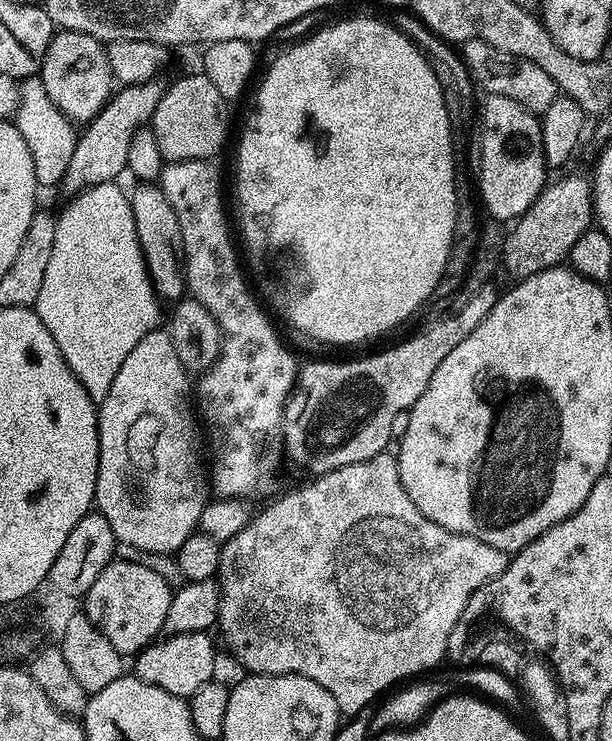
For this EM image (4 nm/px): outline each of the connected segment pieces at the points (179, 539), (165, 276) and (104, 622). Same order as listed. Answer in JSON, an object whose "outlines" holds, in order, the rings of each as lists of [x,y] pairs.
{"outlines":[[[[157,328],[154,331],[151,331],[150,334],[146,334],[145,337],[141,339],[134,346],[134,349],[130,350],[129,357],[122,362],[122,366],[119,367],[117,374],[114,376],[114,382],[110,384],[110,389],[107,390],[106,398],[99,401],[97,407],[97,424],[99,426],[99,462],[98,462],[98,474],[96,475],[96,499],[94,501],[95,507],[99,512],[104,515],[106,518],[106,522],[110,522],[110,530],[114,530],[114,534],[116,535],[117,540],[121,540],[122,542],[129,543],[131,546],[138,546],[138,550],[148,550],[154,551],[156,553],[169,553],[174,554],[177,550],[182,546],[182,542],[186,542],[186,538],[190,538],[198,528],[200,523],[200,519],[202,518],[202,510],[204,509],[204,505],[209,503],[210,500],[210,480],[206,475],[206,464],[202,462],[202,456],[200,454],[200,440],[202,444],[202,436],[198,434],[198,430],[200,431],[200,424],[196,417],[196,412],[194,409],[194,404],[190,402],[190,384],[188,382],[190,380],[189,373],[186,372],[185,368],[182,366],[181,362],[178,359],[178,354],[175,353],[174,342],[170,338],[168,332],[165,329]]],[[[140,182],[130,192],[128,201],[134,214],[134,230],[138,230],[138,246],[142,246],[142,254],[146,262],[148,277],[156,295],[164,302],[175,302],[185,295],[184,279],[184,247],[182,246],[182,230],[178,226],[178,218],[170,207],[166,194],[162,194],[159,183]]],[[[113,559],[111,564],[98,574],[94,586],[82,597],[82,611],[110,638],[110,646],[125,658],[135,657],[137,652],[148,647],[159,637],[170,607],[174,588],[161,575],[134,562]]]]}

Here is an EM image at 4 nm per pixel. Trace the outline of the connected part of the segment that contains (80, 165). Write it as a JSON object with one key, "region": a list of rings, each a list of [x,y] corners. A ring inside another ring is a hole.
{"region":[[[157,78],[148,80],[145,84],[121,87],[104,105],[104,109],[83,125],[76,138],[74,154],[70,154],[70,162],[64,171],[62,188],[68,192],[83,193],[89,186],[110,184],[120,178],[116,176],[125,175],[130,138],[134,138],[136,131],[151,121],[158,102],[162,102],[162,94],[166,87],[165,81],[162,81],[163,79]]]}

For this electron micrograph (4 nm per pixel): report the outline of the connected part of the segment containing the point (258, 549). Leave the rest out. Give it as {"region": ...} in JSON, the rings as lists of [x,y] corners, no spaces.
{"region":[[[381,454],[366,462],[354,462],[350,466],[342,466],[333,472],[325,472],[322,476],[309,479],[309,484],[286,493],[281,500],[274,501],[257,516],[255,513],[247,526],[238,530],[238,534],[227,540],[220,550],[220,605],[216,624],[224,635],[224,644],[232,651],[233,658],[248,674],[305,676],[310,678],[310,682],[318,682],[318,686],[329,692],[330,698],[338,702],[341,713],[348,718],[355,716],[358,710],[369,707],[375,696],[383,697],[392,688],[391,684],[399,685],[408,680],[407,676],[419,677],[416,676],[419,672],[434,667],[440,659],[444,660],[448,655],[450,630],[454,630],[458,618],[462,618],[462,610],[466,610],[470,594],[474,594],[474,590],[478,590],[483,584],[489,584],[495,576],[502,574],[510,559],[509,553],[494,546],[486,546],[486,542],[478,542],[478,538],[454,534],[438,526],[438,522],[430,522],[430,518],[426,518],[422,510],[418,510],[418,506],[410,502],[410,494],[406,494],[406,486],[402,486],[396,456],[388,455]]]}

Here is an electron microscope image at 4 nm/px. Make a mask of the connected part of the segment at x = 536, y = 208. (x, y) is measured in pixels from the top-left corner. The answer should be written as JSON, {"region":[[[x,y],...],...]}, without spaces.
{"region":[[[587,175],[564,176],[561,180],[554,180],[540,191],[539,198],[532,203],[530,210],[526,210],[526,214],[511,225],[512,233],[509,231],[504,237],[502,268],[503,271],[505,268],[510,275],[516,276],[512,278],[533,276],[547,268],[557,267],[567,257],[574,242],[578,242],[578,238],[582,238],[582,234],[586,234],[588,229],[593,227],[592,185],[589,177]]]}

